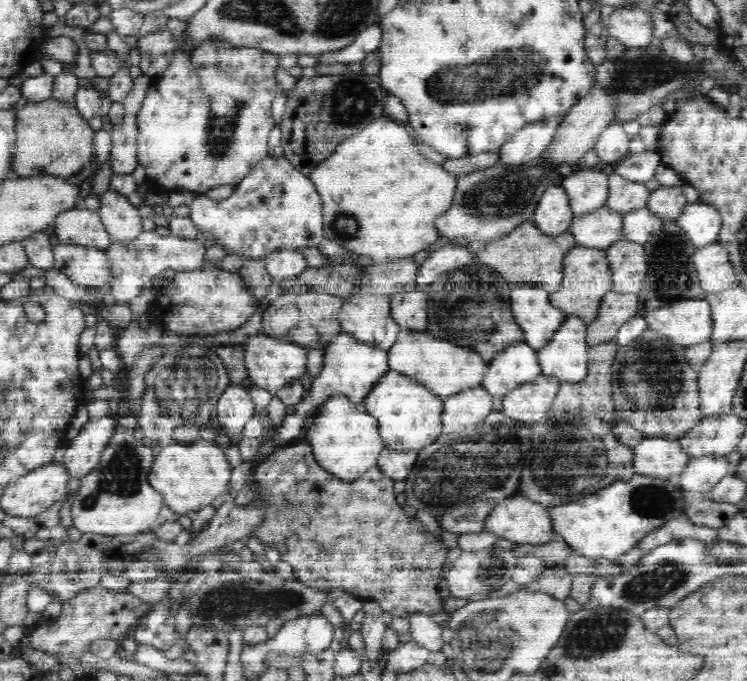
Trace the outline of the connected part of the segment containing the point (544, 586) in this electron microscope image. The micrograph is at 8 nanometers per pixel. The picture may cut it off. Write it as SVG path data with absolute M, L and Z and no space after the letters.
M546 567L544 572L535 581L526 583L524 589L530 591L545 591L558 599L565 599L571 591L574 573L570 573L565 567Z

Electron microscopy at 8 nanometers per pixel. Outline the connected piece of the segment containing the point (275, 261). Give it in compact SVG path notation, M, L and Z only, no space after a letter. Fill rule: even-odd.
M280 250L266 257L265 267L273 282L281 282L286 278L294 278L302 274L308 264L304 254L296 250Z

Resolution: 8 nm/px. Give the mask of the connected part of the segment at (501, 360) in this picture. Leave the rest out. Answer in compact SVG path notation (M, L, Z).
M524 341L502 349L487 366L480 385L494 397L503 397L517 386L532 382L541 375L537 350Z

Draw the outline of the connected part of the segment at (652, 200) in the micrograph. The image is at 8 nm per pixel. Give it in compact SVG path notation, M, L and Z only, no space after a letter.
M666 186L652 191L652 194L648 197L646 208L654 212L658 219L676 219L681 216L686 206L688 206L688 202L681 188L678 186Z

